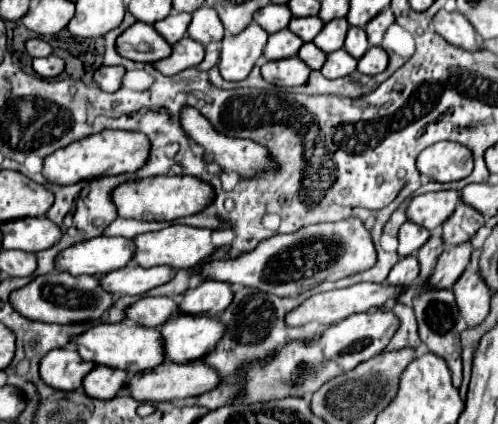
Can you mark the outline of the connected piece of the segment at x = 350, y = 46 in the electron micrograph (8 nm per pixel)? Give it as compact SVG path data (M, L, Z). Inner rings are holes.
M350 27L348 29L348 35L346 35L346 43L344 43L344 49L354 57L354 59L360 59L366 51L368 51L368 39L366 39L366 31L360 29L360 27Z

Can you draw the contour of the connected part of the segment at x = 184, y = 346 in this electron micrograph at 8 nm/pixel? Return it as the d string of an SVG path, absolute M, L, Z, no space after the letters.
M178 313L162 327L166 357L174 363L190 363L210 355L226 333L222 321L212 317L192 317Z

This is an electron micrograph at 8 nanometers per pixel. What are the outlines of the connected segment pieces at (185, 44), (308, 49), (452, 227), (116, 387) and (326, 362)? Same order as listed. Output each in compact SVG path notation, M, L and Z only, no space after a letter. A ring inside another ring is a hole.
M186 35L180 43L172 45L172 55L168 59L162 59L160 63L154 63L154 67L164 75L176 75L188 67L200 65L202 59L204 59L204 45Z
M304 43L302 49L298 51L298 57L300 57L310 69L322 69L322 65L324 65L324 61L326 61L324 51L320 51L314 43Z
M460 201L456 211L442 225L442 239L448 247L454 247L454 245L470 241L480 227L482 227L480 213L474 207Z
M96 365L86 377L84 377L84 391L92 397L92 399L114 399L122 389L126 389L126 371L120 369L112 369L112 367L100 367Z
M372 311L372 313L356 313L346 317L344 321L332 325L320 339L310 341L310 343L290 343L286 345L276 357L272 357L270 361L266 361L264 365L254 365L248 369L246 373L246 393L242 395L242 403L258 403L258 401L268 401L268 399L284 399L288 395L292 397L304 397L308 393L314 393L318 387L322 387L322 383L326 383L328 379L340 375L342 371L350 371L352 367L356 367L362 361L372 359L374 355L382 353L386 349L386 345L390 343L390 339L394 337L394 333L398 331L400 321L392 311Z

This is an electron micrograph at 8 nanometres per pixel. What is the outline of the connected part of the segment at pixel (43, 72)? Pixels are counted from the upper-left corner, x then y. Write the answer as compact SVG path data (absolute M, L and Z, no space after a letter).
M56 55L34 59L34 71L40 77L58 77L64 71L64 61Z

